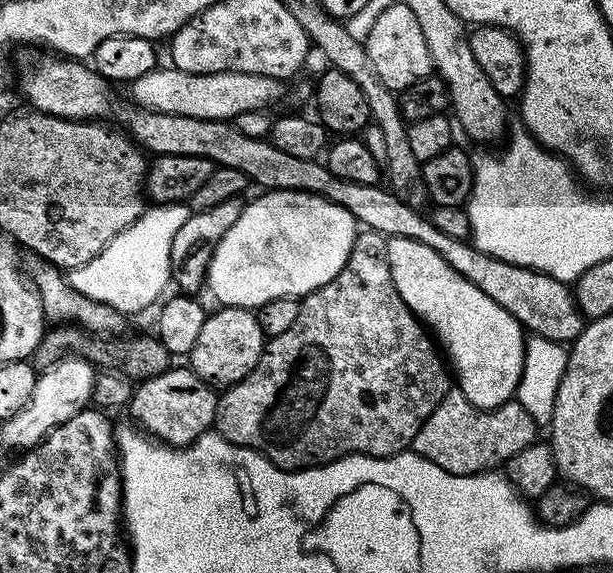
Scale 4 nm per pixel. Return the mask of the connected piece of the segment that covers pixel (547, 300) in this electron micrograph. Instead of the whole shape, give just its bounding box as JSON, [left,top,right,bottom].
[21,55,587,346]

